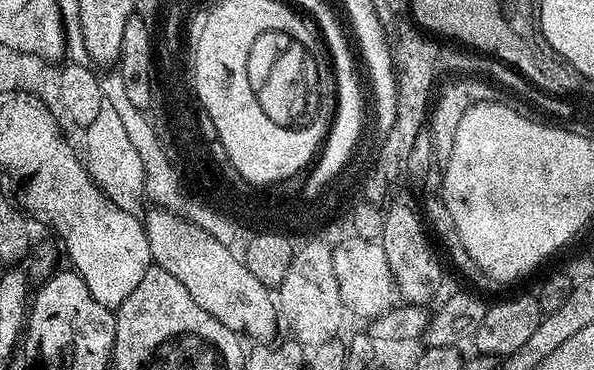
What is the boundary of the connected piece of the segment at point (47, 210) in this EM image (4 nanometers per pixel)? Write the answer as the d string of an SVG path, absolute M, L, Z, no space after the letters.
M37 103L23 104L23 152L27 152L27 156L23 156L23 176L27 176L27 192L17 192L17 200L27 200L22 211L32 217L35 215L63 239L63 248L71 259L70 267L79 273L85 286L89 286L89 294L93 294L101 306L118 310L153 267L147 230L142 219L115 206L94 184L80 153L75 153L70 142L59 133L53 112L50 107L39 108Z

